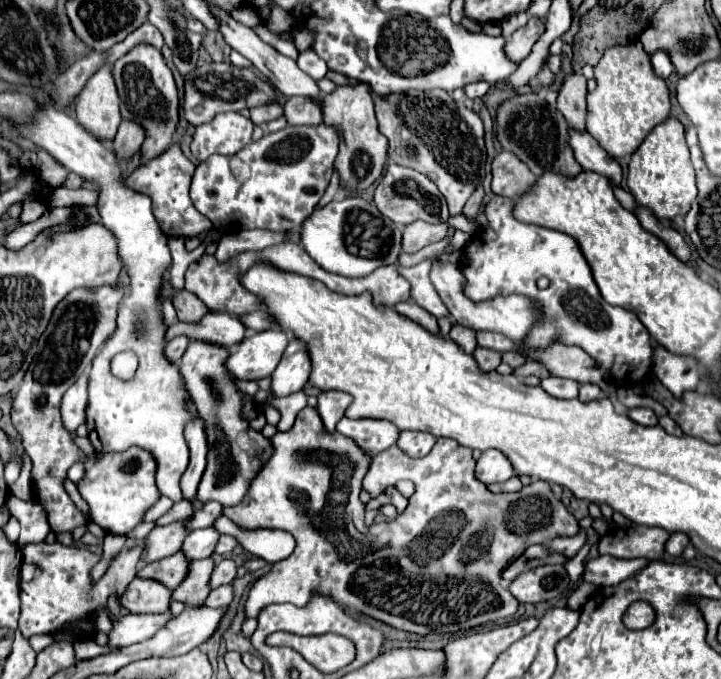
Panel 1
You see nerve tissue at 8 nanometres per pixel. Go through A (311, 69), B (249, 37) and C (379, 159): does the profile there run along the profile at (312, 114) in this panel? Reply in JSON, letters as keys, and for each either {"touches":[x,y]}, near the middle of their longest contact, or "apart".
{"A":"apart","B":{"touches":[306,97]},"C":{"touches":[322,114]}}

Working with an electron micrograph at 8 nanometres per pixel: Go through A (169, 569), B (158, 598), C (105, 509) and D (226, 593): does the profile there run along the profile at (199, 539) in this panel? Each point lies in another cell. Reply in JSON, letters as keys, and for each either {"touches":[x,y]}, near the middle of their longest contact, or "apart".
{"A":{"touches":[183,556]},"B":"apart","C":"apart","D":"apart"}

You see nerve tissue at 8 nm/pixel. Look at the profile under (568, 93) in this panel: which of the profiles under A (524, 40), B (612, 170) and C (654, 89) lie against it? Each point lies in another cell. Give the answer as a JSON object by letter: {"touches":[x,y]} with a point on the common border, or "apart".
{"A":"apart","B":{"touches":[576,129]},"C":{"touches":[586,111]}}

